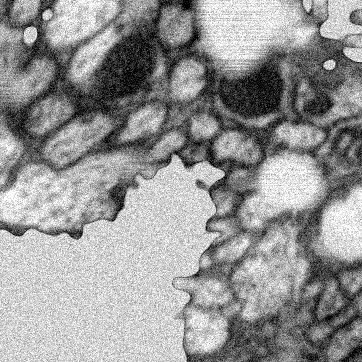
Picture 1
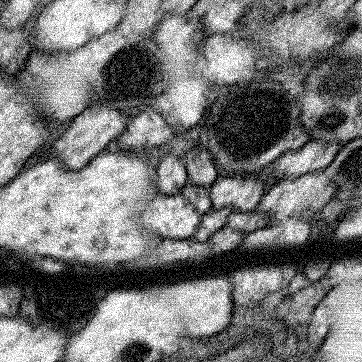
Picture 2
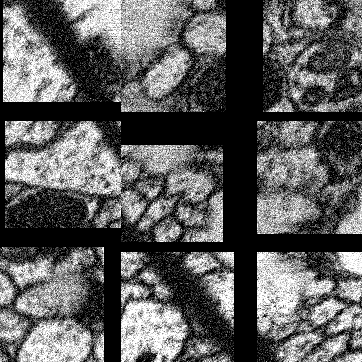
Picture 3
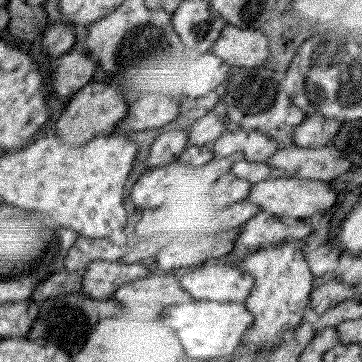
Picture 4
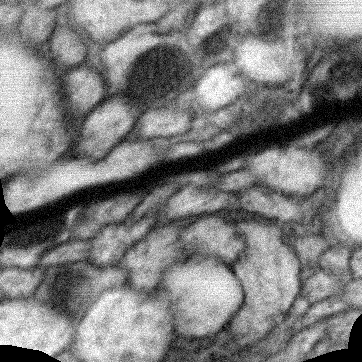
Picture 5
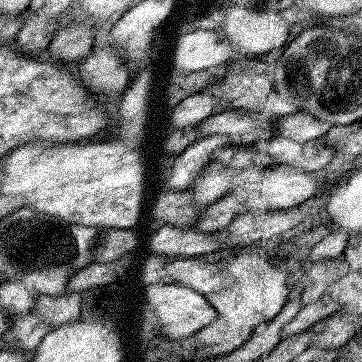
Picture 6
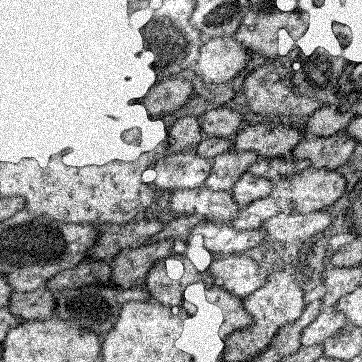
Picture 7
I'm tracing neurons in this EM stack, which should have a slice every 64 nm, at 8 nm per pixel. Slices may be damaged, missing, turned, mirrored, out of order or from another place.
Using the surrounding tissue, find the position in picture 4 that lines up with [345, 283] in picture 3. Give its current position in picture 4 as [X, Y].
[345, 265]

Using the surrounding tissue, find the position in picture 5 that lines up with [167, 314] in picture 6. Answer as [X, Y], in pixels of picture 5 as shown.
[194, 306]

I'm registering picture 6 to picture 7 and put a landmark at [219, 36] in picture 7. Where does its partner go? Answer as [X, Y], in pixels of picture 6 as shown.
[208, 26]

